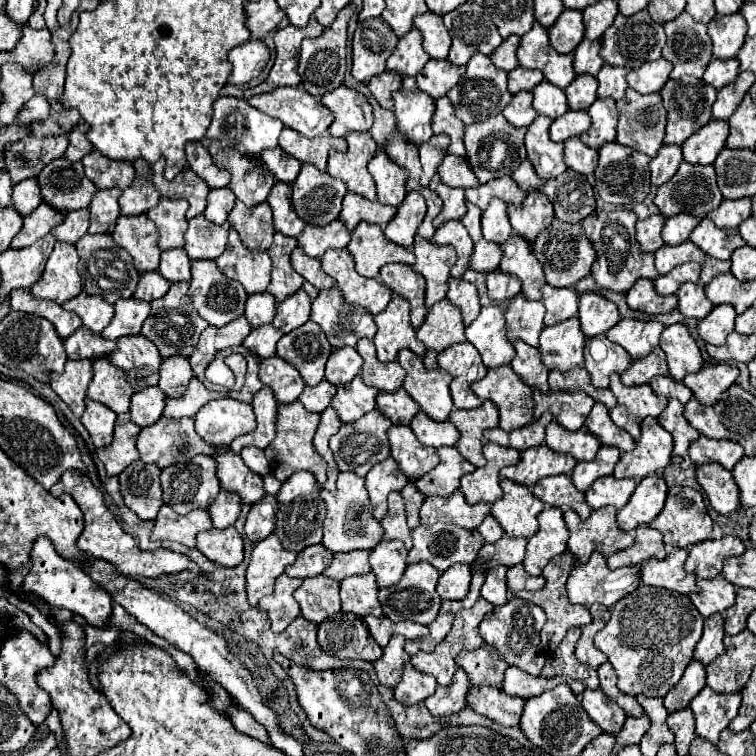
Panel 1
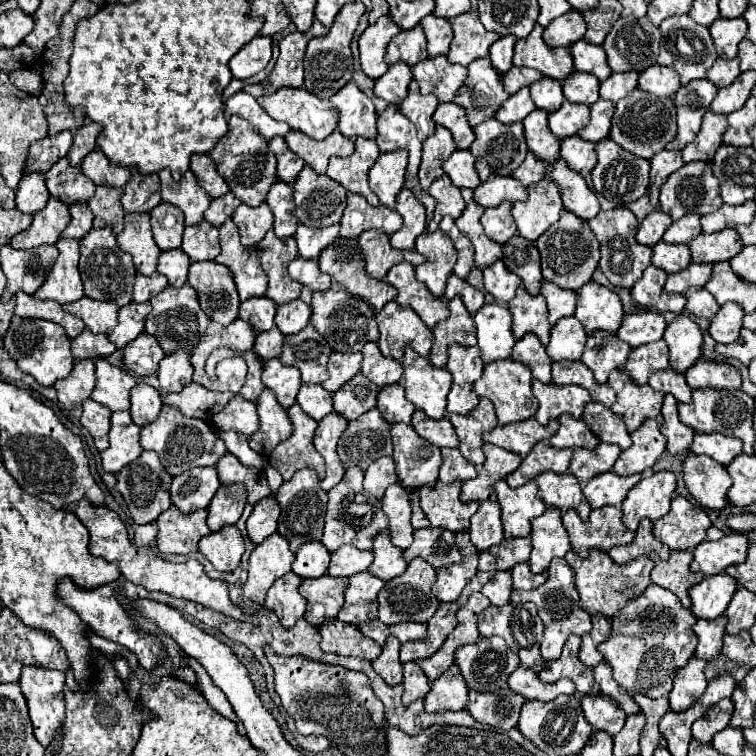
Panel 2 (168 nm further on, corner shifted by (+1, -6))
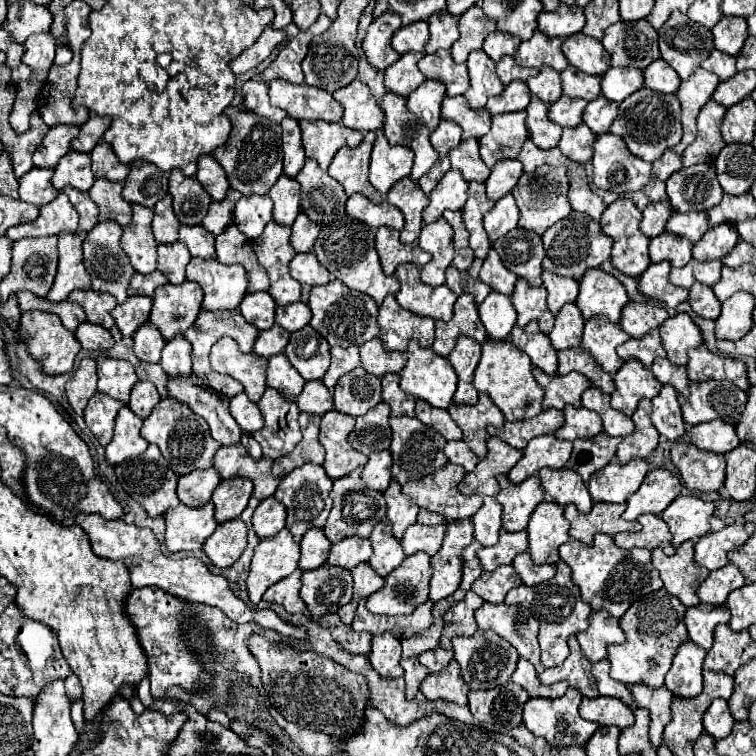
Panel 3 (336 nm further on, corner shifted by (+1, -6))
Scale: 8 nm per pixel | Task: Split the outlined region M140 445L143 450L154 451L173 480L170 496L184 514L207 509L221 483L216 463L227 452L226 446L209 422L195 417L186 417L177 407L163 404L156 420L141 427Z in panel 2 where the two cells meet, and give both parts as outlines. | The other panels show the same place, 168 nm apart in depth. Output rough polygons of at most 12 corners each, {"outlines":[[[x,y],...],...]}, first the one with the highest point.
{"outlines":[[[163,404],[140,445],[170,476],[215,467],[226,446],[209,422]],[[215,467],[173,476],[184,514],[207,509],[221,483]]]}

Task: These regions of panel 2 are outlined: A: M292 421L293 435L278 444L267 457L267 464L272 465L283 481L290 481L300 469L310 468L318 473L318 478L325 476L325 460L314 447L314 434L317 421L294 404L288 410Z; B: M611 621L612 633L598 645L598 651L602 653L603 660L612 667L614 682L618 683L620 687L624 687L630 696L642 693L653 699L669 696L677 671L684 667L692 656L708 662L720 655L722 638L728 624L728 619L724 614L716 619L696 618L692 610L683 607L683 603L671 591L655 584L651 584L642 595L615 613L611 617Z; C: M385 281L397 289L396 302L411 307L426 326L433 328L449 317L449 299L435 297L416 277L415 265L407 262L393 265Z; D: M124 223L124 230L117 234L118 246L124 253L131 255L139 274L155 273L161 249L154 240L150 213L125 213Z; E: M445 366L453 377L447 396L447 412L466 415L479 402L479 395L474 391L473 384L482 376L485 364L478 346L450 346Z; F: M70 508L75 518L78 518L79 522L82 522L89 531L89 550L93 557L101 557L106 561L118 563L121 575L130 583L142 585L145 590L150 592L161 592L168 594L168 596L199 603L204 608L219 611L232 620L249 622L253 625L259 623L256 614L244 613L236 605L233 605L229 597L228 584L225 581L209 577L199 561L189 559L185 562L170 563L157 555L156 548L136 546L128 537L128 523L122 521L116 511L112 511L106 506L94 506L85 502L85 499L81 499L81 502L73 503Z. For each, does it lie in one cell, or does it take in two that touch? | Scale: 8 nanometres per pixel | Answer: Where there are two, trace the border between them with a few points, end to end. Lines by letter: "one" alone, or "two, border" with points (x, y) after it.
A: one
B: two, border (697, 618), (691, 625), (691, 631), (697, 641), (693, 651), (694, 655)
C: one
D: one
E: one
F: one

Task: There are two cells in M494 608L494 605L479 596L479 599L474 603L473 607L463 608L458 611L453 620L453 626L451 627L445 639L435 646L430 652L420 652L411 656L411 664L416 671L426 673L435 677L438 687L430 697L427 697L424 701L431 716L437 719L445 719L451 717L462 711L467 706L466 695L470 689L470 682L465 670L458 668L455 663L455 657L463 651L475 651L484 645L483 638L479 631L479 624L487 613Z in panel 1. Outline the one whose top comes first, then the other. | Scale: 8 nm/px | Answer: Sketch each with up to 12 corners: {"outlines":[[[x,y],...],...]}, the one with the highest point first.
{"outlines":[[[479,596],[458,611],[445,639],[411,656],[416,671],[448,687],[455,657],[484,645],[479,624],[494,605]],[[458,668],[448,687],[424,701],[431,716],[445,719],[467,706],[470,682]]]}

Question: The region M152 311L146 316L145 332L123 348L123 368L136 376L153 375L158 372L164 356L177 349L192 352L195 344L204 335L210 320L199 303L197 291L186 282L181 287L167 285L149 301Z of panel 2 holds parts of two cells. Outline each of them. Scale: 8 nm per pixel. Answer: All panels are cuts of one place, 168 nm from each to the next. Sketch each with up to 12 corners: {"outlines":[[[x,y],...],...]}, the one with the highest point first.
{"outlines":[[[187,282],[149,303],[145,333],[192,352],[211,320]],[[143,332],[123,348],[122,367],[153,375],[165,355]]]}

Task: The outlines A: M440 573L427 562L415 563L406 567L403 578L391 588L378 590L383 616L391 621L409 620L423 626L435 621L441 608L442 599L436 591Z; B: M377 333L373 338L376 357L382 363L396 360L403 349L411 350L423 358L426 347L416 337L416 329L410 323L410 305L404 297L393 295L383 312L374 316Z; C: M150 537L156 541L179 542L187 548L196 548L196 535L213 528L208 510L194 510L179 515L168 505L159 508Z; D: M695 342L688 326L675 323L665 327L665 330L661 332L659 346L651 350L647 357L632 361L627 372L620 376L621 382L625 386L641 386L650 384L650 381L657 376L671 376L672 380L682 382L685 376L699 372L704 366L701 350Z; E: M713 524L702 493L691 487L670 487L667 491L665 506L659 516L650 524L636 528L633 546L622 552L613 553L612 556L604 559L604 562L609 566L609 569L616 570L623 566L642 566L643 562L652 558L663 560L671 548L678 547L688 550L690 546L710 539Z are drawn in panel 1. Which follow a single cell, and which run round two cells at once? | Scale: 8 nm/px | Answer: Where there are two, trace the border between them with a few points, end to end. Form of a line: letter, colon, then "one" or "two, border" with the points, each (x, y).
A: one
B: one
C: one
D: two, border (658, 347), (663, 351), (663, 357), (670, 375)
E: two, border (649, 525), (660, 532), (663, 546), (667, 550)

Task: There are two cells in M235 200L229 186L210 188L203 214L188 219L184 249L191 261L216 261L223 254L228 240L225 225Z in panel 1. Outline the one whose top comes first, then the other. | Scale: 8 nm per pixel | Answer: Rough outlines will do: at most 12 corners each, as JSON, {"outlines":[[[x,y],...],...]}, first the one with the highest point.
{"outlines":[[[229,186],[210,188],[202,215],[225,226],[234,207]],[[201,214],[188,219],[184,249],[191,261],[216,261],[228,227]]]}

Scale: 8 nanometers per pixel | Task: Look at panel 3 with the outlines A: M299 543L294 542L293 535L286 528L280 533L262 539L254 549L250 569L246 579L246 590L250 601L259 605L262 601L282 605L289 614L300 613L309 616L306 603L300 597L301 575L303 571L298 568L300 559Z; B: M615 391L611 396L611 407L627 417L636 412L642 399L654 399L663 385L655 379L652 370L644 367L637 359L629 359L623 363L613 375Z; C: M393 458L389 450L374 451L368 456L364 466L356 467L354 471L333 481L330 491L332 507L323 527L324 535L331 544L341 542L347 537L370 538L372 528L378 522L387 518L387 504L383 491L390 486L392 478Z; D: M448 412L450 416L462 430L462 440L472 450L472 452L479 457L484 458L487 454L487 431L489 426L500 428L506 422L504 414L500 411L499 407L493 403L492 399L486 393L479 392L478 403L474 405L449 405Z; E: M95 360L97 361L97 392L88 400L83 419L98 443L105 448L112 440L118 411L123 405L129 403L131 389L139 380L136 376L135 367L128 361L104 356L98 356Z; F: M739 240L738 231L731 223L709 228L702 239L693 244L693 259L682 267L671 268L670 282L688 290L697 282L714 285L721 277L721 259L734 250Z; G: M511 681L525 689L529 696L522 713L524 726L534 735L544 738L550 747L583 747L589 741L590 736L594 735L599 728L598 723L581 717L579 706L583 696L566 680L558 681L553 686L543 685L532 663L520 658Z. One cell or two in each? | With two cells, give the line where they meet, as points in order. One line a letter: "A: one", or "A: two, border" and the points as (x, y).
A: two, border (297, 568), (274, 582), (263, 593), (262, 600)
B: one
C: two, border (363, 466), (361, 470), (363, 482), (370, 488), (382, 492)
D: one
E: two, border (97, 392), (104, 392), (123, 404)
F: two, border (693, 258), (701, 261), (720, 260)
G: two, border (570, 687), (561, 696), (556, 698), (544, 696), (529, 698)

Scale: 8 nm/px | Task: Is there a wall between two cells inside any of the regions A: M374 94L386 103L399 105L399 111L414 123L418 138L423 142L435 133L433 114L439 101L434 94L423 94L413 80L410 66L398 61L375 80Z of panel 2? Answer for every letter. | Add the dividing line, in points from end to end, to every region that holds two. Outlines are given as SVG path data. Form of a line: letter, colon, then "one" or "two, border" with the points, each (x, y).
A: two, border (413, 80), (408, 85), (407, 94), (398, 104)

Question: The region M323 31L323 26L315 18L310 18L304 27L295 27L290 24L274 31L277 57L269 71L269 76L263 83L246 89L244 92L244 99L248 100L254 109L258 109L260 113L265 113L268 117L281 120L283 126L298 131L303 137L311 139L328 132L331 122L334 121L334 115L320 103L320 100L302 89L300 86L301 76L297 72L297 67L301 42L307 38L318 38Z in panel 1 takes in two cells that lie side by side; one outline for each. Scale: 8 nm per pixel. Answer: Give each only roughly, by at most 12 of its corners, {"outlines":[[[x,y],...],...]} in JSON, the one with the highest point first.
{"outlines":[[[310,18],[274,31],[275,63],[263,83],[244,99],[282,87],[300,86],[301,42],[318,38],[323,26]],[[302,86],[254,95],[260,113],[311,139],[333,113]]]}

